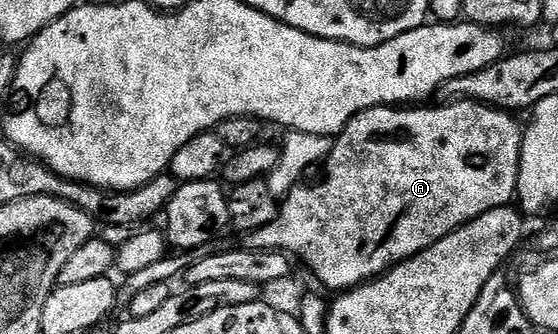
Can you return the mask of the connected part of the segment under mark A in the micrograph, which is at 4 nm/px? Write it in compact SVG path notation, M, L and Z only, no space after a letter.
M458 99L450 101L447 107L426 107L430 105L414 105L409 109L399 109L394 105L373 107L361 111L347 125L346 130L334 139L334 147L329 159L325 160L326 180L323 183L303 181L289 191L281 200L278 215L268 225L255 231L245 232L240 239L241 246L248 249L264 249L265 251L284 251L293 256L299 255L309 263L307 266L323 288L325 286L333 293L345 293L362 283L378 278L385 271L391 271L397 263L412 258L416 253L436 245L448 233L460 229L465 223L471 223L476 217L488 213L497 207L507 206L515 198L518 189L518 174L520 173L520 157L522 156L523 124L518 124L513 114L497 107L487 107L476 99Z

